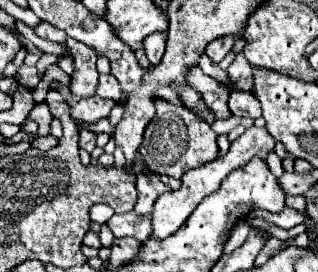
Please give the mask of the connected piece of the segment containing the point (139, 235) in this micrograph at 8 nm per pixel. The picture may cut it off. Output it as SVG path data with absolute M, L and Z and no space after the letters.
M125 212L121 216L115 214L115 216L111 216L107 220L107 226L109 226L109 230L115 236L119 236L119 238L133 236L139 242L145 242L151 236L151 232L153 232L153 228L151 228L151 214L149 216L137 216L135 212Z

